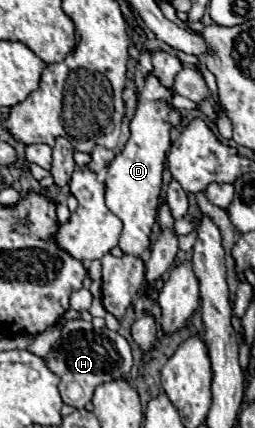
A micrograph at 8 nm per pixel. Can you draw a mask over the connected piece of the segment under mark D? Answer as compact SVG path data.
M153 72L145 78L139 90L137 112L129 124L131 136L125 148L109 164L109 172L105 180L107 186L105 204L123 222L123 234L119 246L125 254L141 256L143 250L149 246L149 232L155 224L157 208L163 192L163 164L165 164L165 154L171 148L171 128L181 124L183 120L179 110L171 104L173 94L175 94L173 88L165 88Z

